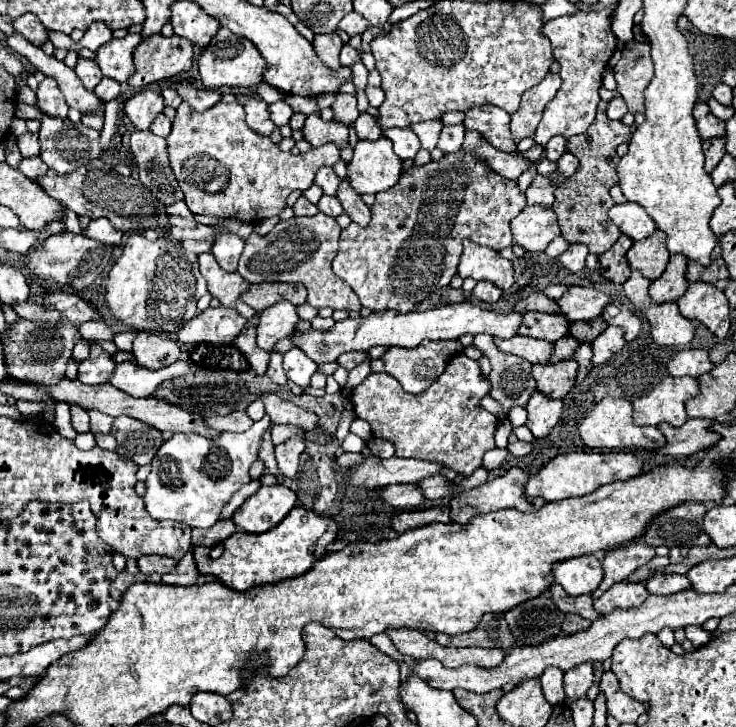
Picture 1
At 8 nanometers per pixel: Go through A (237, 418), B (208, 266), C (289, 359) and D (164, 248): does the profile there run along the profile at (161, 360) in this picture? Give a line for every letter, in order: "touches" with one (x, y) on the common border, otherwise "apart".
A: apart
B: apart
C: apart
D: touches (155, 331)

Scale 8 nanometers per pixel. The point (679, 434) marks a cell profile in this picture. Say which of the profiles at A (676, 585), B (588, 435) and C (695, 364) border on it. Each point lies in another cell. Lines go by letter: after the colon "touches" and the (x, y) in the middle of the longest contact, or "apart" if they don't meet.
A: apart
B: touches (662, 435)
C: apart

